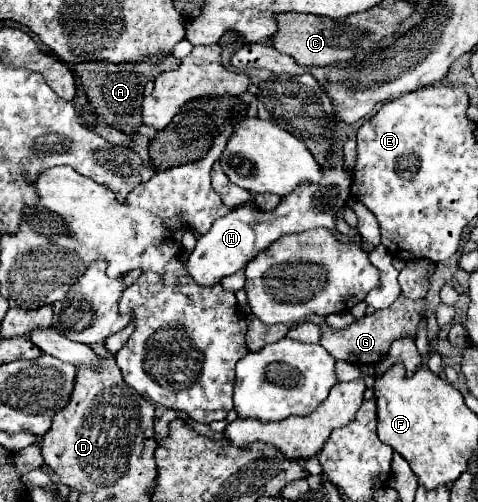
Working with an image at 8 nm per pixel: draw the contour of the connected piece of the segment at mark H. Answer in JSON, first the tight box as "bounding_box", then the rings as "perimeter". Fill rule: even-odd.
{"bounding_box":[185,156,351,286],"perimeter":[[[335,156],[327,160],[323,164],[323,170],[325,174],[319,184],[301,184],[299,188],[295,188],[295,192],[291,192],[291,196],[281,198],[279,208],[275,208],[275,212],[263,212],[263,210],[253,210],[251,206],[239,206],[227,216],[215,220],[211,230],[197,238],[197,246],[189,254],[185,262],[187,276],[199,286],[219,284],[223,276],[245,268],[245,264],[251,258],[255,258],[263,248],[271,246],[275,238],[291,232],[303,232],[317,226],[327,226],[341,238],[341,234],[335,230],[333,218],[337,212],[341,212],[341,206],[345,206],[345,202],[349,200],[351,180],[343,170],[343,158]]]}

